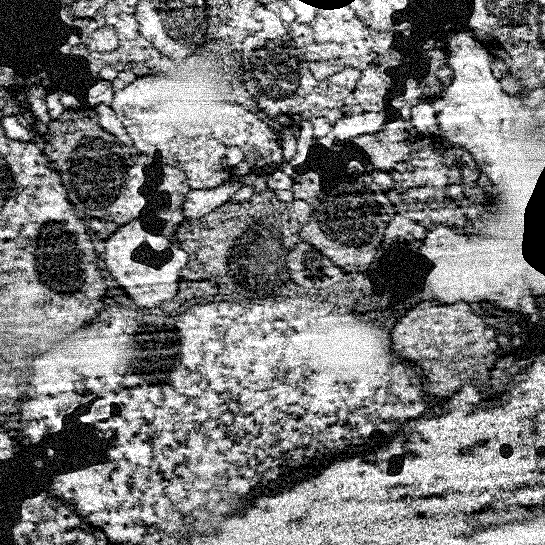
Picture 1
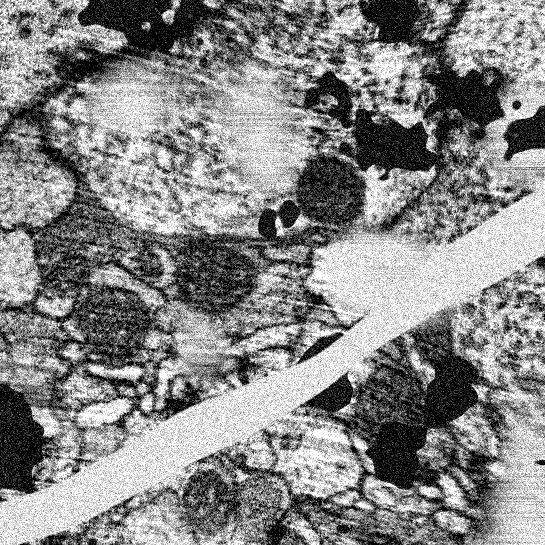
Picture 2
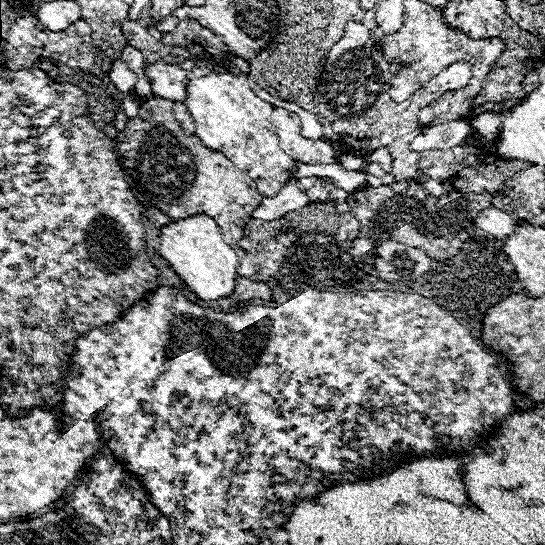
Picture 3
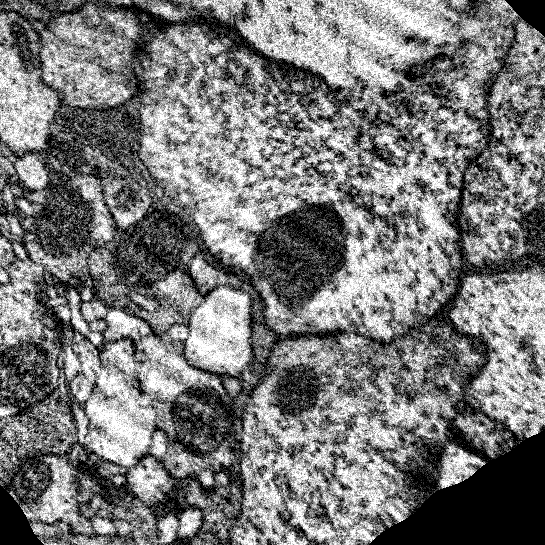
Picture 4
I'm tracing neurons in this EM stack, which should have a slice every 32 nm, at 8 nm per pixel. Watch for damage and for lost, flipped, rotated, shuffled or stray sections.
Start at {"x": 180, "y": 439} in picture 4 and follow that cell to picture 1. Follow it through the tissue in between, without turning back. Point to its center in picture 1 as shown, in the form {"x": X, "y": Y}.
{"x": 106, "y": 181}

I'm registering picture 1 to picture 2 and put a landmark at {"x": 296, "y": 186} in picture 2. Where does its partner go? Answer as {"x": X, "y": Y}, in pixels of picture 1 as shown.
{"x": 185, "y": 358}

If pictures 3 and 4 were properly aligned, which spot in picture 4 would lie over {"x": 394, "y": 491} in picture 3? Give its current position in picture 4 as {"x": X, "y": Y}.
{"x": 295, "y": 50}

